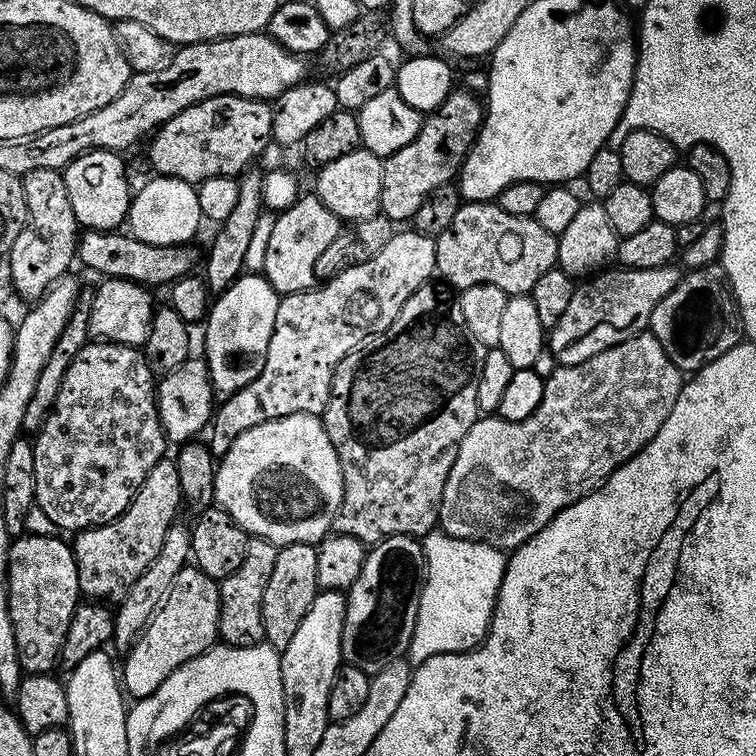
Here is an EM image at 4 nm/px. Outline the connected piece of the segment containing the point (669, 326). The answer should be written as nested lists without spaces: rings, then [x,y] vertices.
[[[717,262],[685,271],[678,286],[654,306],[650,334],[658,338],[662,350],[678,366],[681,373],[691,374],[706,367],[714,358],[722,358],[742,340],[742,321],[736,296],[724,265]]]

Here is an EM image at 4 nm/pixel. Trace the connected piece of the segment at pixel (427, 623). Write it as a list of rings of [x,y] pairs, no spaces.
[[[443,530],[429,532],[422,543],[426,575],[407,655],[413,665],[434,658],[434,654],[470,652],[480,647],[492,625],[492,611],[502,586],[506,563],[505,553],[493,544],[454,538]]]

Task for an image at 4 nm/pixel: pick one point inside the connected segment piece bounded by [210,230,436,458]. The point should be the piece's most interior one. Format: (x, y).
(313, 330)

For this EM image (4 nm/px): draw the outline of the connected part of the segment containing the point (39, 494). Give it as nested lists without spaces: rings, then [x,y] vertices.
[[[96,340],[89,342],[82,350],[78,350],[78,356],[74,358],[74,362],[70,362],[70,370],[66,370],[66,378],[62,378],[62,387],[58,390],[58,398],[54,398],[54,406],[40,431],[35,433],[32,445],[34,450],[34,490],[36,491],[35,507],[47,514],[50,522],[54,522],[56,529],[64,531],[65,528],[69,534],[75,534],[83,532],[86,528],[109,524],[110,521],[115,520],[117,516],[121,516],[128,509],[137,490],[142,486],[146,474],[150,474],[150,470],[154,470],[154,466],[159,460],[165,459],[166,437],[162,430],[162,422],[156,405],[157,387],[152,367],[146,362],[144,353],[139,347],[131,344],[111,344],[109,340]]]

